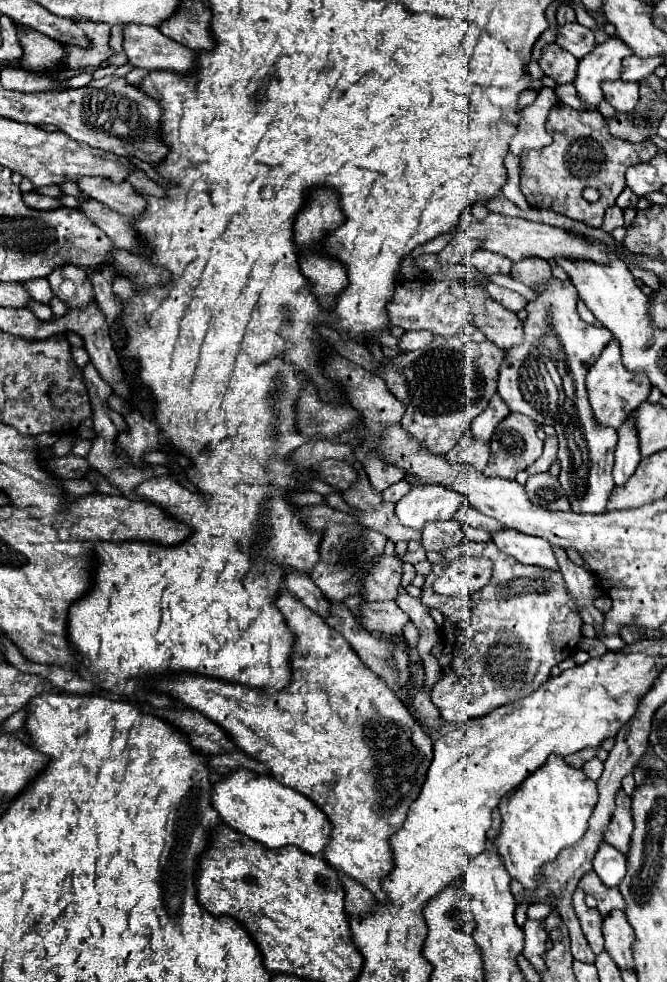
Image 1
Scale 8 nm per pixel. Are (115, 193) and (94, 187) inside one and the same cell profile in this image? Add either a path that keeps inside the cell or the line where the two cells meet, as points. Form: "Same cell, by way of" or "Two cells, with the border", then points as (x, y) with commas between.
Same cell, by way of (105, 191)

